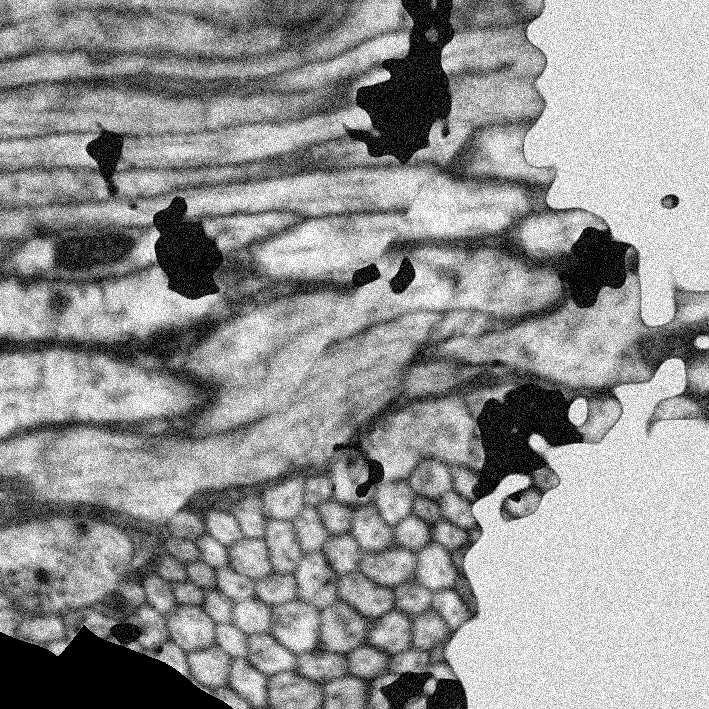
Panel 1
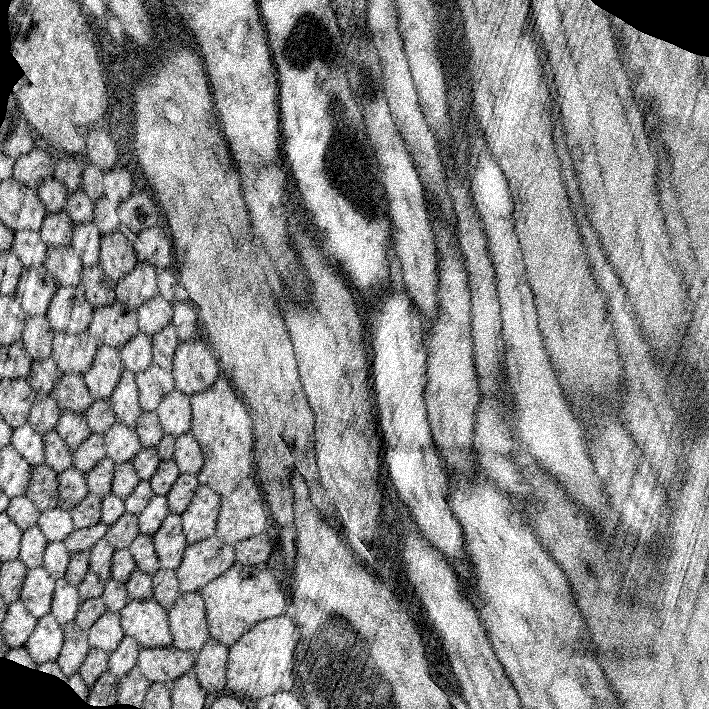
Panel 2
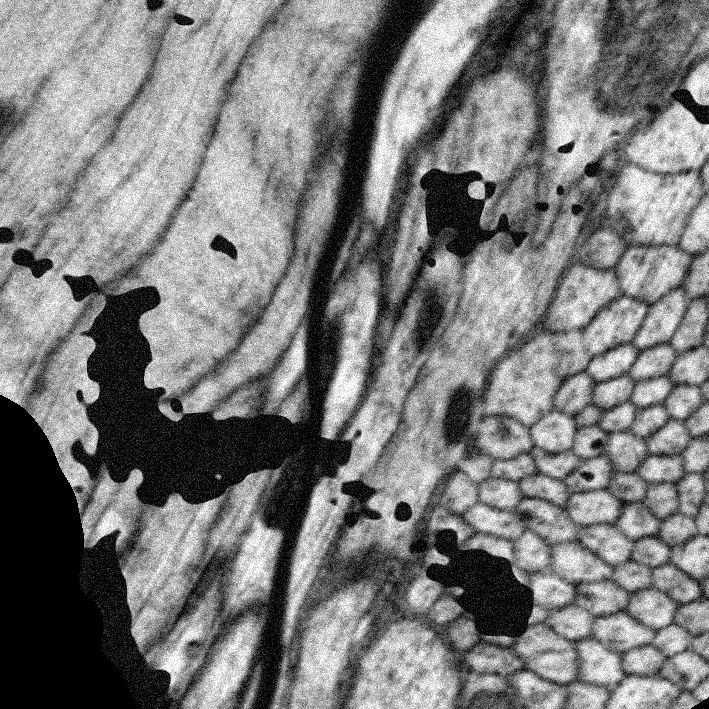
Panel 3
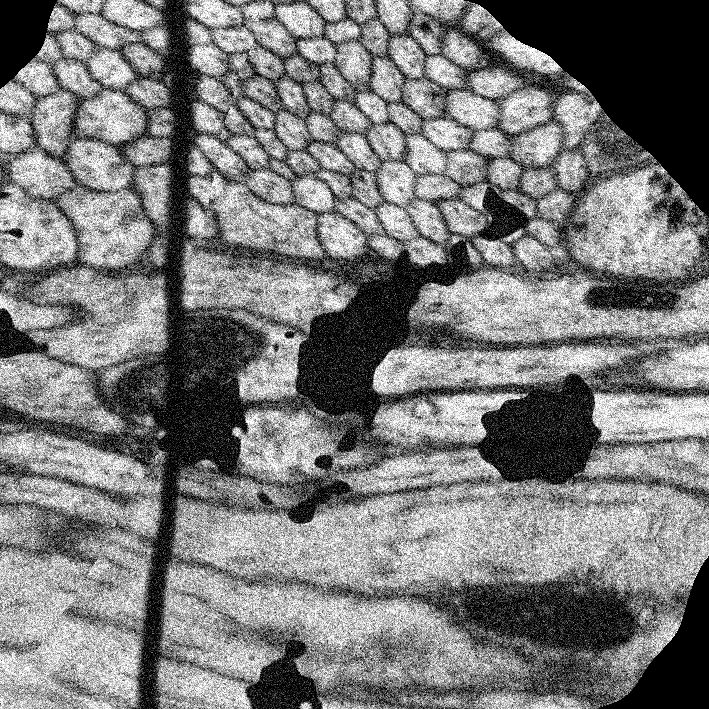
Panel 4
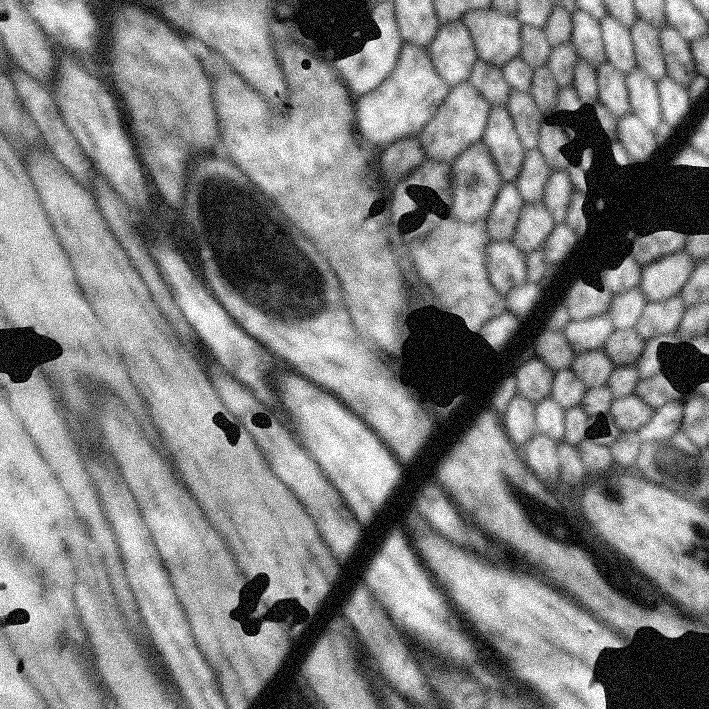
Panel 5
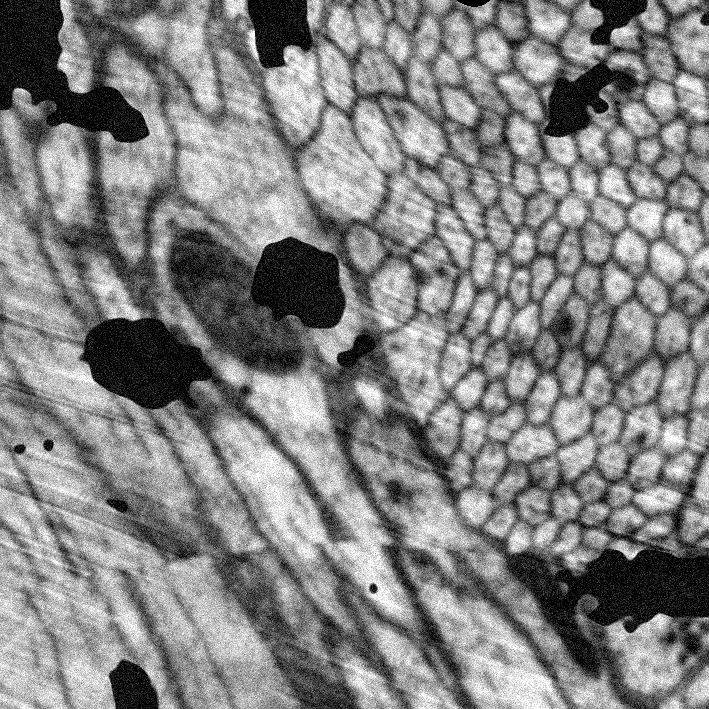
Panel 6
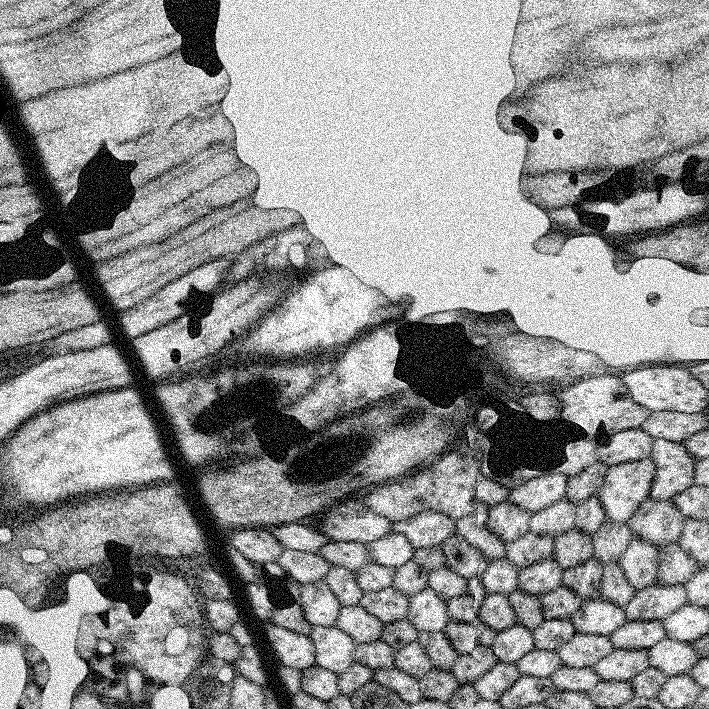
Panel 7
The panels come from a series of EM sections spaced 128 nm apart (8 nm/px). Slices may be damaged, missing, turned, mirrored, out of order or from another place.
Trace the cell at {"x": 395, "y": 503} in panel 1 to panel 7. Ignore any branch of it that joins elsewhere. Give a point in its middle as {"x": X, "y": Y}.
{"x": 391, "y": 552}

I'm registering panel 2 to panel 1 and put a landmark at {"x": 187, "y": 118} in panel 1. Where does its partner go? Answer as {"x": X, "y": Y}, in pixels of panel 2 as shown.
{"x": 511, "y": 137}

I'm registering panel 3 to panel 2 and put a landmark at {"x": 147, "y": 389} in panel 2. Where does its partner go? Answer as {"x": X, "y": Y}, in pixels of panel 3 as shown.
{"x": 566, "y": 458}

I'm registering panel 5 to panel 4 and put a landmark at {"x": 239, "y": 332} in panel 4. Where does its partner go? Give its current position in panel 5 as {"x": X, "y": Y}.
{"x": 330, "y": 313}

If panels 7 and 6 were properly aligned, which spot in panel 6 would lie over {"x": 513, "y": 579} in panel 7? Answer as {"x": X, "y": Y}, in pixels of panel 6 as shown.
{"x": 521, "y": 242}

